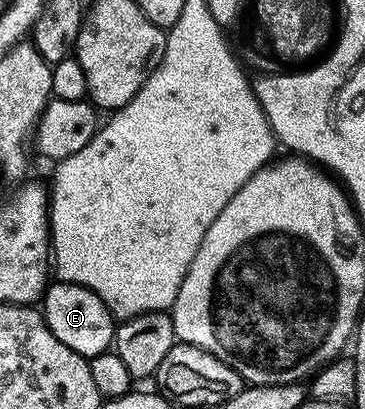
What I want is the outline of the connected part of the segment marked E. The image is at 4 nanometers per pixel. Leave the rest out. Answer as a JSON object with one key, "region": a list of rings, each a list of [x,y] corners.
{"region":[[[55,282],[45,292],[42,314],[54,337],[86,360],[107,354],[116,342],[117,320],[100,297],[84,286]]]}

